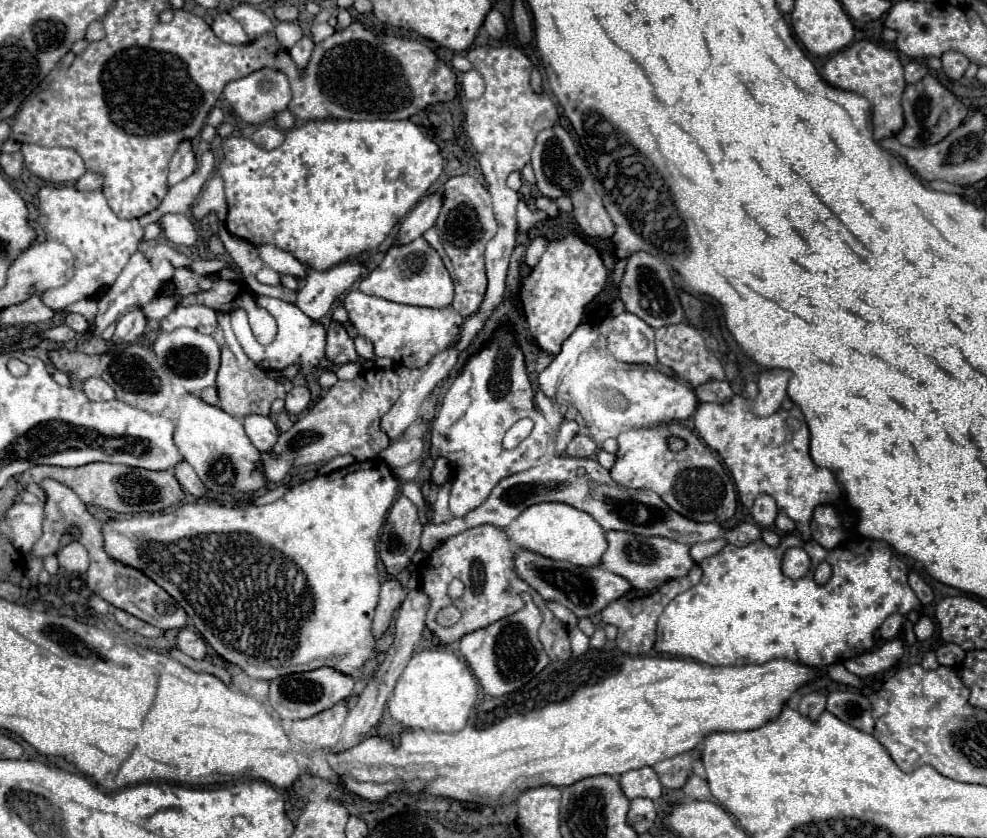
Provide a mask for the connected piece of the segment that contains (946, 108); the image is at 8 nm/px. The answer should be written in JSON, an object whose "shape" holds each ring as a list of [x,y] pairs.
{"shape":[[[926,74],[922,80],[918,80],[916,84],[910,84],[906,88],[906,92],[902,96],[902,106],[904,106],[906,124],[896,138],[900,140],[900,144],[910,146],[910,148],[938,144],[954,128],[958,128],[958,124],[962,124],[962,120],[968,114],[968,108],[946,86],[942,86],[932,74]]]}

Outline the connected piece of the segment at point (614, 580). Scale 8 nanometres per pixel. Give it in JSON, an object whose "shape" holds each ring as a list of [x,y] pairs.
{"shape":[[[520,550],[520,554],[516,556],[516,572],[518,576],[522,576],[522,580],[526,580],[544,600],[552,600],[552,602],[560,602],[562,606],[566,606],[568,610],[572,610],[578,618],[584,616],[596,616],[598,612],[602,612],[610,602],[622,598],[632,586],[626,578],[614,574],[614,572],[606,572],[598,566],[574,566],[570,562],[556,562],[544,556],[538,556],[534,552],[526,552]]]}

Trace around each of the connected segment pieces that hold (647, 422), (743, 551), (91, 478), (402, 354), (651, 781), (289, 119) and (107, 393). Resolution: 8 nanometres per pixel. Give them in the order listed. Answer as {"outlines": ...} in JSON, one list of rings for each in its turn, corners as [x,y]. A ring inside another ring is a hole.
{"outlines":[[[[603,323],[597,326],[580,324],[564,340],[560,354],[554,356],[550,366],[538,374],[538,386],[548,398],[560,396],[562,397],[560,401],[569,401],[570,405],[578,410],[579,416],[583,418],[576,418],[579,434],[587,436],[587,429],[590,430],[590,438],[600,446],[606,438],[616,438],[620,432],[626,432],[630,428],[682,422],[690,418],[698,406],[698,398],[694,390],[690,390],[688,386],[680,384],[674,377],[658,372],[656,329],[654,329],[656,364],[650,366],[650,364],[620,362],[607,348],[608,362],[597,349],[599,332],[603,331],[601,330],[603,325]],[[622,392],[626,392],[626,400],[630,400],[630,404],[622,400]]],[[[790,532],[780,538],[776,548],[764,544],[762,540],[754,540],[748,546],[726,544],[718,554],[702,560],[700,568],[704,572],[702,580],[686,592],[678,594],[658,620],[658,638],[654,650],[660,654],[668,652],[670,656],[686,656],[710,666],[764,664],[774,658],[784,658],[824,668],[870,652],[874,646],[874,632],[890,614],[898,610],[900,614],[908,614],[922,608],[920,600],[908,586],[906,564],[894,554],[890,544],[882,540],[868,538],[868,548],[844,544],[828,550],[814,540],[802,542],[796,532]],[[792,546],[802,546],[812,558],[810,572],[800,580],[786,578],[780,570],[782,556]],[[820,562],[828,562],[832,566],[832,576],[822,586],[814,582],[814,570]]],[[[90,462],[76,468],[60,468],[60,466],[34,466],[22,474],[26,484],[40,484],[42,480],[52,478],[68,488],[72,488],[84,504],[100,506],[110,512],[118,514],[132,514],[132,512],[160,512],[168,506],[178,504],[184,498],[184,492],[174,480],[174,474],[168,470],[152,472],[144,468],[132,468],[124,464],[110,464],[110,462]]],[[[352,290],[346,294],[344,308],[350,316],[350,322],[356,326],[358,334],[374,344],[376,356],[390,358],[398,366],[406,368],[422,368],[438,352],[450,348],[458,340],[460,328],[464,324],[464,318],[458,316],[458,312],[454,312],[452,306],[446,308],[406,306],[384,298],[368,296],[360,290]]],[[[650,766],[638,768],[638,770],[630,770],[626,774],[620,776],[620,786],[624,790],[624,794],[634,800],[638,796],[642,798],[650,798],[650,800],[658,800],[662,796],[662,784],[656,776],[656,772]]],[[[282,110],[274,116],[274,124],[280,128],[280,130],[290,130],[294,126],[294,116],[290,114],[290,110]]],[[[90,378],[84,382],[84,394],[94,400],[94,402],[100,402],[100,400],[112,400],[114,398],[114,390],[102,380],[102,378]]]]}

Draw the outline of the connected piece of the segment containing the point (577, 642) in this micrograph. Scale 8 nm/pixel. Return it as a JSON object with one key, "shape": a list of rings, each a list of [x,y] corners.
{"shape":[[[572,628],[570,630],[570,644],[572,644],[572,654],[582,654],[588,648],[590,638],[580,630],[580,628]]]}

